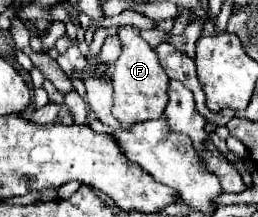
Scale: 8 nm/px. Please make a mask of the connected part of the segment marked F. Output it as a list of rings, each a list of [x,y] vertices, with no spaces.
[[[124,25],[118,29],[118,37],[122,43],[120,57],[110,69],[110,81],[114,87],[114,115],[118,121],[128,127],[138,121],[156,119],[164,113],[168,103],[168,75],[158,59],[158,53],[140,37],[140,29],[134,25]]]

